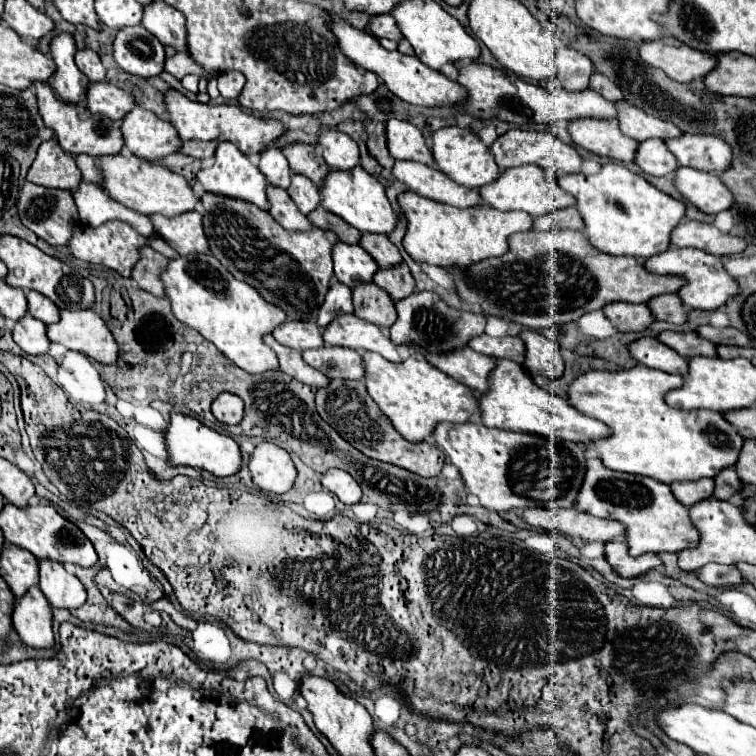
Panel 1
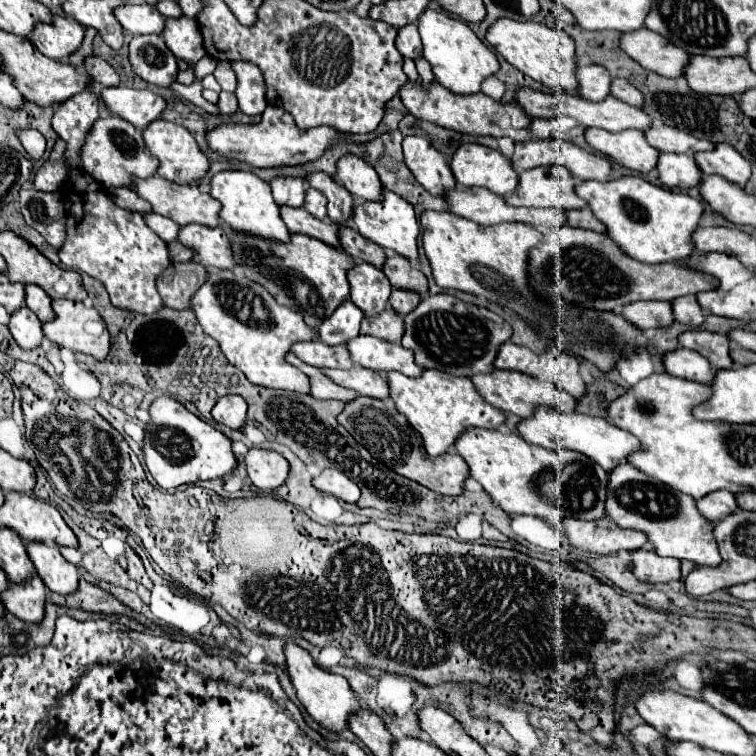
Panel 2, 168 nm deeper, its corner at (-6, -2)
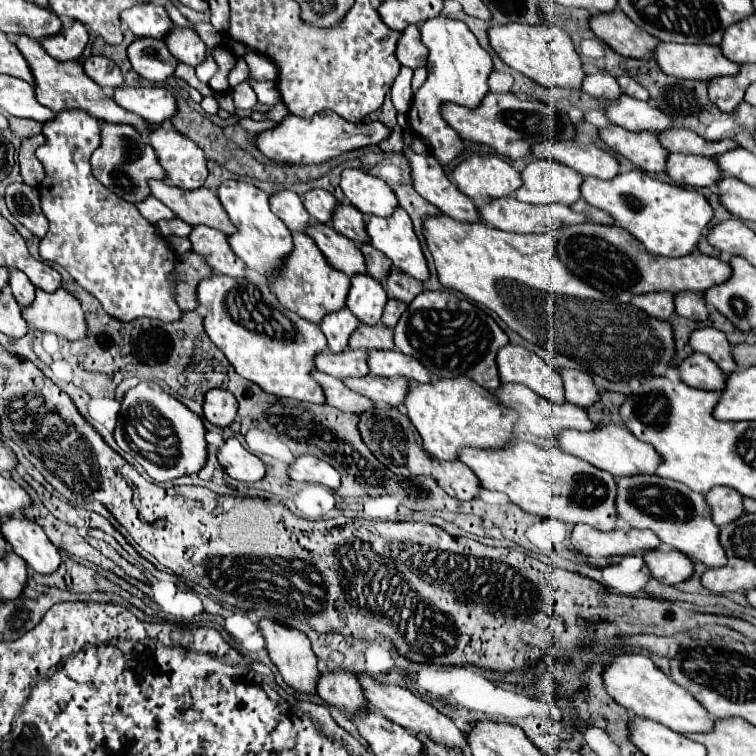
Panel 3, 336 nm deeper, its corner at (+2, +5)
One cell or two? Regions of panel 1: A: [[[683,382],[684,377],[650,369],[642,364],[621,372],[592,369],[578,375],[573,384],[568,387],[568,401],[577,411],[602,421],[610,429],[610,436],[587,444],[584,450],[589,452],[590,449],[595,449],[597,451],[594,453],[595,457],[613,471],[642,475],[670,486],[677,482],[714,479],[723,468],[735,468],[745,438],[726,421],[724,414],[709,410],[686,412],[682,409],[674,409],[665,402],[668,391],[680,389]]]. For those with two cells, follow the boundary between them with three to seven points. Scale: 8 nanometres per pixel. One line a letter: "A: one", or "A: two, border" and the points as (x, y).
A: one

